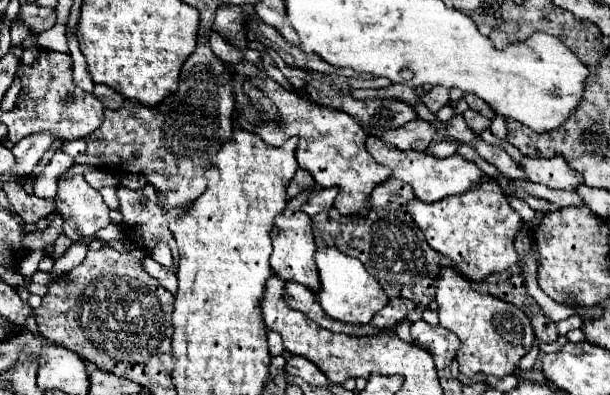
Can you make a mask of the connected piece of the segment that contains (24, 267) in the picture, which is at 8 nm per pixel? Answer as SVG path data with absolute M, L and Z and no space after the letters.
M28 252L28 256L18 264L18 272L22 278L30 278L38 270L38 262L44 258L44 252Z

